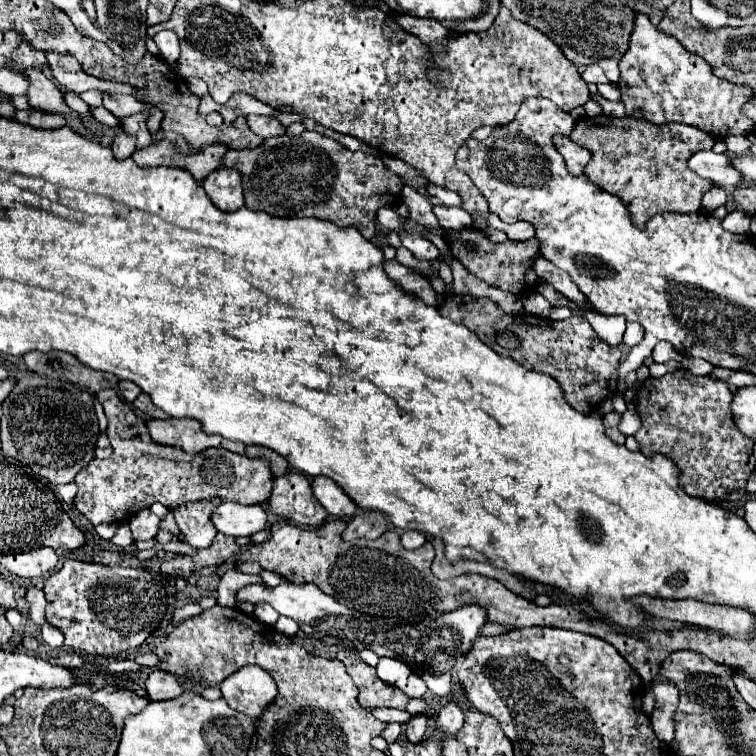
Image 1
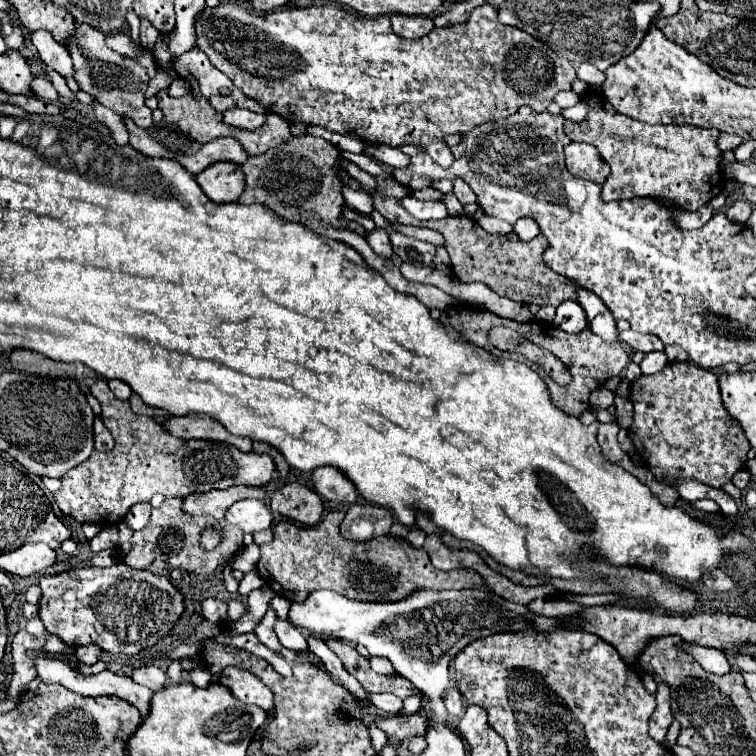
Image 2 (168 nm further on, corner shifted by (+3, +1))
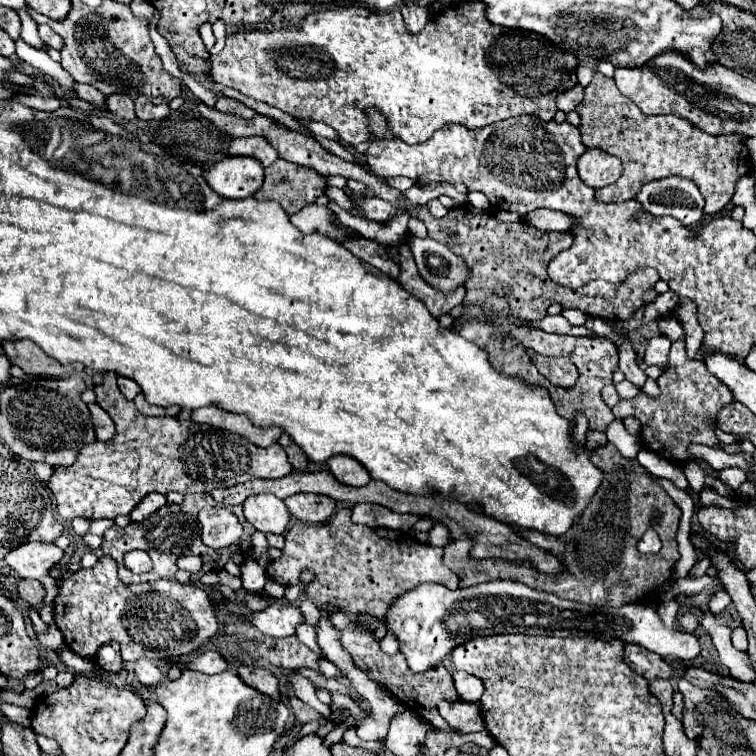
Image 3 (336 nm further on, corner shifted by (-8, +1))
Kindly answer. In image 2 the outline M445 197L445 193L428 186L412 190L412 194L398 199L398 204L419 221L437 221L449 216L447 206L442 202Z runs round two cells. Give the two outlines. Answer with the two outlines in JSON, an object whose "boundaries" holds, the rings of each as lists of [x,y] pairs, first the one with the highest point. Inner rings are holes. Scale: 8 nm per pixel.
{"boundaries":[[[[428,186],[418,190],[412,190],[412,196],[415,196],[419,200],[442,201],[446,197],[446,194]]],[[[408,194],[407,197],[398,199],[398,204],[419,221],[437,221],[449,216],[447,206],[442,201],[419,200]]]]}

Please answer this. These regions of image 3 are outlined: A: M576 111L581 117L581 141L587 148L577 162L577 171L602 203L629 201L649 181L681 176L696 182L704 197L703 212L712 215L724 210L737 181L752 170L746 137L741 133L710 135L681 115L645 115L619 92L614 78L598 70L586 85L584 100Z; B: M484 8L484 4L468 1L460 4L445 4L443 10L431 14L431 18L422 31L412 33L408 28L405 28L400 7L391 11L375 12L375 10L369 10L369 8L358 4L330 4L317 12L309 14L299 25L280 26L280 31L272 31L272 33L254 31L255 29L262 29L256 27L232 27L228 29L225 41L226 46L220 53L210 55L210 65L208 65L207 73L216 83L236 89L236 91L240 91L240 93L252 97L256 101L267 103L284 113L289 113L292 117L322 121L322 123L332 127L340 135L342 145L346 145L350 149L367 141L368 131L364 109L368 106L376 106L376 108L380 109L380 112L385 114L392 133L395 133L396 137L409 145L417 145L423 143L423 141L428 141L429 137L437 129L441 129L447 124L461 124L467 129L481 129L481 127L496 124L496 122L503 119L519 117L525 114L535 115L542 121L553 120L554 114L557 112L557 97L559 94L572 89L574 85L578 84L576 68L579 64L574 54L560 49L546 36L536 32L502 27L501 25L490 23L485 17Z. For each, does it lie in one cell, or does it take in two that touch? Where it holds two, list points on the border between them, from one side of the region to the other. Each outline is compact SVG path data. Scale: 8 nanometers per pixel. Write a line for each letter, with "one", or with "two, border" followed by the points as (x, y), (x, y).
A: two, border (587, 148), (598, 147), (612, 154), (622, 166), (620, 175), (613, 182), (595, 190)
B: one

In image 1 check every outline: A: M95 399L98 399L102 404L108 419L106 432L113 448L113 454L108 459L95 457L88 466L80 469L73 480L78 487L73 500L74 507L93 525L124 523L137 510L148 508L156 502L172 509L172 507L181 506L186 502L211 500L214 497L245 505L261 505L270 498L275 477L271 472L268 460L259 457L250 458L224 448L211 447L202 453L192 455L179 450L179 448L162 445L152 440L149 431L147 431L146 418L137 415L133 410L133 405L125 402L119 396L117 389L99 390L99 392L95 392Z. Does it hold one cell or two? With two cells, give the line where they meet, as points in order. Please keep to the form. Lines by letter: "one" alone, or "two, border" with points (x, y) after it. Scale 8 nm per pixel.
A: one

